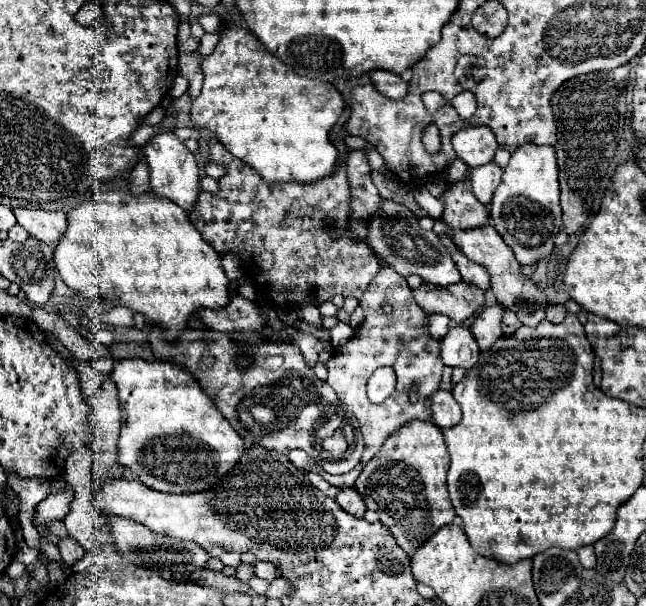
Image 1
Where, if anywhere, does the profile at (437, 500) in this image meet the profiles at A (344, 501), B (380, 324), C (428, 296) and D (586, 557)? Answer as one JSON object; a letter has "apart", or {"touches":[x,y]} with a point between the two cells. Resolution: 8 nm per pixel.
{"A":{"touches":[361,497]},"B":{"touches":[383,445]},"C":"apart","D":"apart"}

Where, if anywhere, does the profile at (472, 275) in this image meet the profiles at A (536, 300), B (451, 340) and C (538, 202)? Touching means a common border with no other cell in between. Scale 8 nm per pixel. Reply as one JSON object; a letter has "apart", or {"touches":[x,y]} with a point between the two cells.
{"A":{"touches":[473,261]},"B":"apart","C":"apart"}

